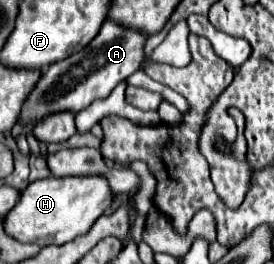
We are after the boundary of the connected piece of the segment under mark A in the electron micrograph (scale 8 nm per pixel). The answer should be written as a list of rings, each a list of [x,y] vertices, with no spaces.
[[[106,19],[100,33],[76,55],[70,55],[62,61],[52,63],[42,73],[36,89],[30,93],[30,97],[24,101],[20,119],[26,121],[38,121],[46,115],[58,113],[58,111],[72,111],[78,113],[86,109],[96,99],[106,99],[110,91],[130,77],[134,71],[140,69],[144,61],[144,45],[148,35],[144,35],[138,29],[116,25],[116,21]]]

